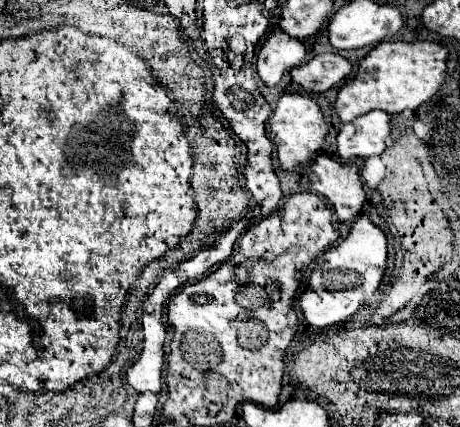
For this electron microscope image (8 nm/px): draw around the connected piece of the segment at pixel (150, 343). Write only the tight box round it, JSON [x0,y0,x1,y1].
[126,291,168,394]

